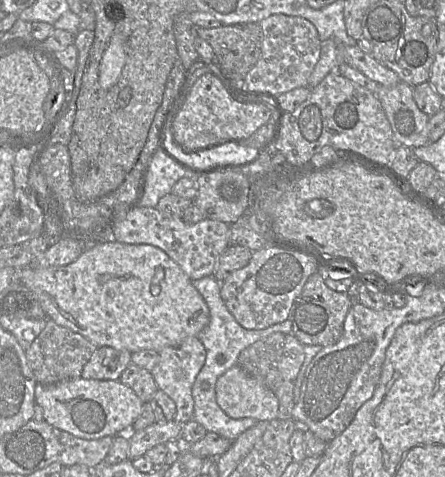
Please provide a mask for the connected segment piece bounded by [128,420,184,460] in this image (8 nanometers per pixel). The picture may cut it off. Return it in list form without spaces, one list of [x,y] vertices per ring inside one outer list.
[[[174,420],[155,422],[140,431],[131,430],[128,434],[128,459],[134,460],[143,456],[146,451],[169,440],[178,440],[184,424]]]

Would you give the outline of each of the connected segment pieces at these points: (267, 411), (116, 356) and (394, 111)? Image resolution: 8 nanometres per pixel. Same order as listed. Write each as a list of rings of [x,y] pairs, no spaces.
[[[237,364],[217,379],[215,395],[219,407],[232,419],[271,421],[278,416],[275,394],[261,379],[246,373]]]
[[[110,346],[96,349],[83,367],[81,378],[95,380],[119,380],[131,362],[131,352]]]
[[[400,81],[393,87],[378,84],[377,93],[398,145],[409,148],[429,143],[429,116],[422,112],[413,98],[413,87]]]

